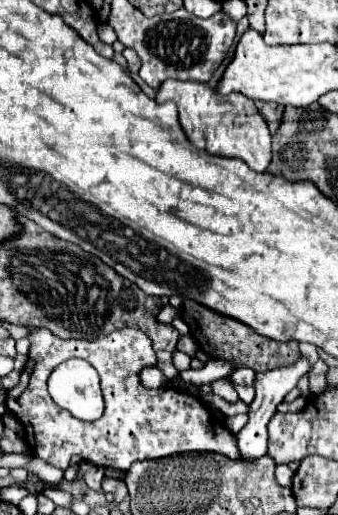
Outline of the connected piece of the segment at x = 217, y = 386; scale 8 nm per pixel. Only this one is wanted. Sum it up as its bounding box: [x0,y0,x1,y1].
[211,379,239,403]

